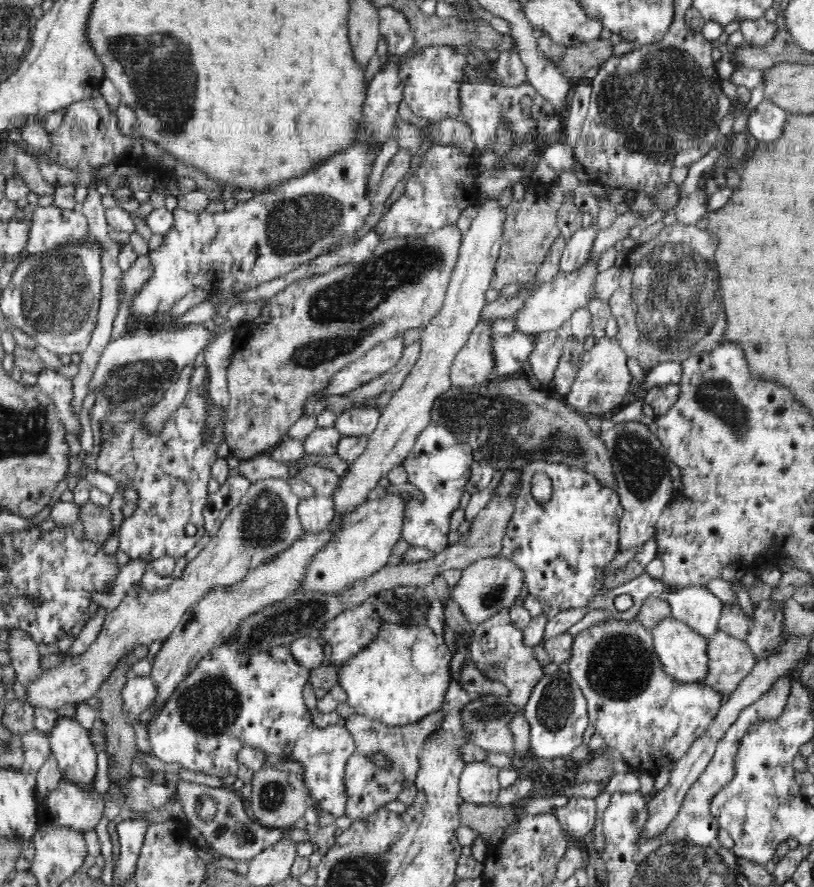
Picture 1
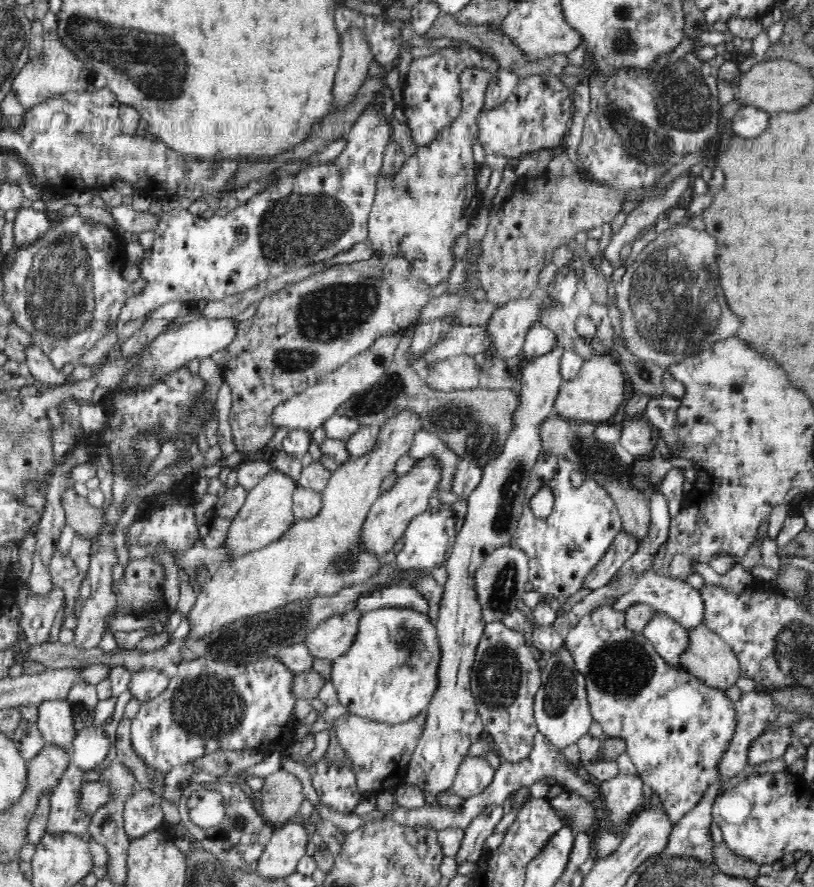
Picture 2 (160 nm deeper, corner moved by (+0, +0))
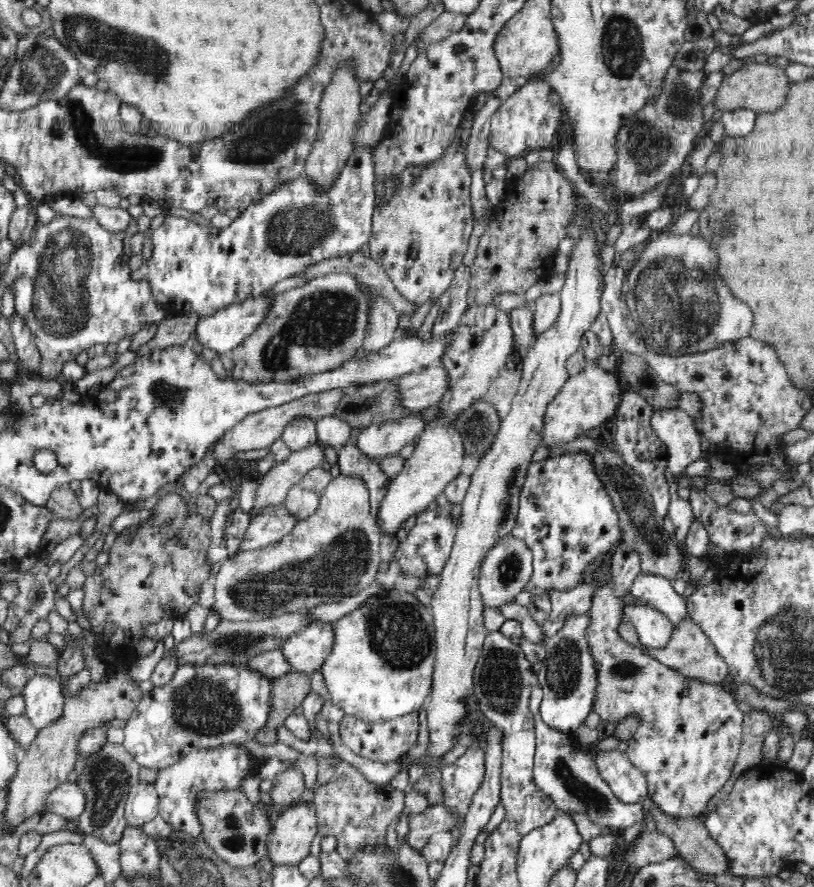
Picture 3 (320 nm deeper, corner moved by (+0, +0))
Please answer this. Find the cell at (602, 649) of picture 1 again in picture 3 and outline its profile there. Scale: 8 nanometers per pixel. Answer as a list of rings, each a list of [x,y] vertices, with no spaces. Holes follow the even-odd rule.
[[[620,541],[613,548],[610,560],[610,574],[607,574],[605,581],[591,598],[592,602],[587,612],[589,623],[583,630],[585,644],[593,660],[593,668],[596,669],[594,712],[600,715],[601,720],[612,724],[622,722],[630,714],[638,714],[640,730],[628,741],[626,755],[631,763],[644,773],[648,798],[652,799],[667,816],[698,818],[734,770],[745,712],[738,708],[734,694],[726,692],[726,688],[721,684],[684,676],[672,667],[664,665],[654,655],[650,655],[640,642],[634,644],[622,638],[618,633],[618,626],[623,621],[624,596],[629,594],[632,581],[641,572],[640,557]]]

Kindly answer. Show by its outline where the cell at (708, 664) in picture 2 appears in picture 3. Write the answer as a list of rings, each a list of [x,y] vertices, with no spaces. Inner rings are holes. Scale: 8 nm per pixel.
[[[692,618],[682,620],[680,624],[674,626],[672,640],[668,642],[666,648],[662,648],[662,650],[644,649],[646,649],[650,655],[654,655],[656,659],[660,659],[664,665],[668,665],[668,667],[672,667],[672,669],[678,671],[680,674],[690,678],[720,684],[724,682],[724,680],[728,678],[728,674],[730,674],[728,663],[726,663],[724,657],[720,655],[720,651],[718,651],[716,645],[712,643],[712,639],[708,638],[708,635],[702,630],[702,627],[698,626]]]

